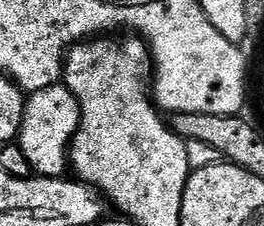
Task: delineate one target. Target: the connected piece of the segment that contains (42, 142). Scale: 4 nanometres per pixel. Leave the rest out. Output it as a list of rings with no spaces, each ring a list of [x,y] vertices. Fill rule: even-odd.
[[[64,84],[48,85],[28,94],[22,113],[19,146],[34,174],[61,177],[67,167],[67,148],[81,118],[81,106]]]

